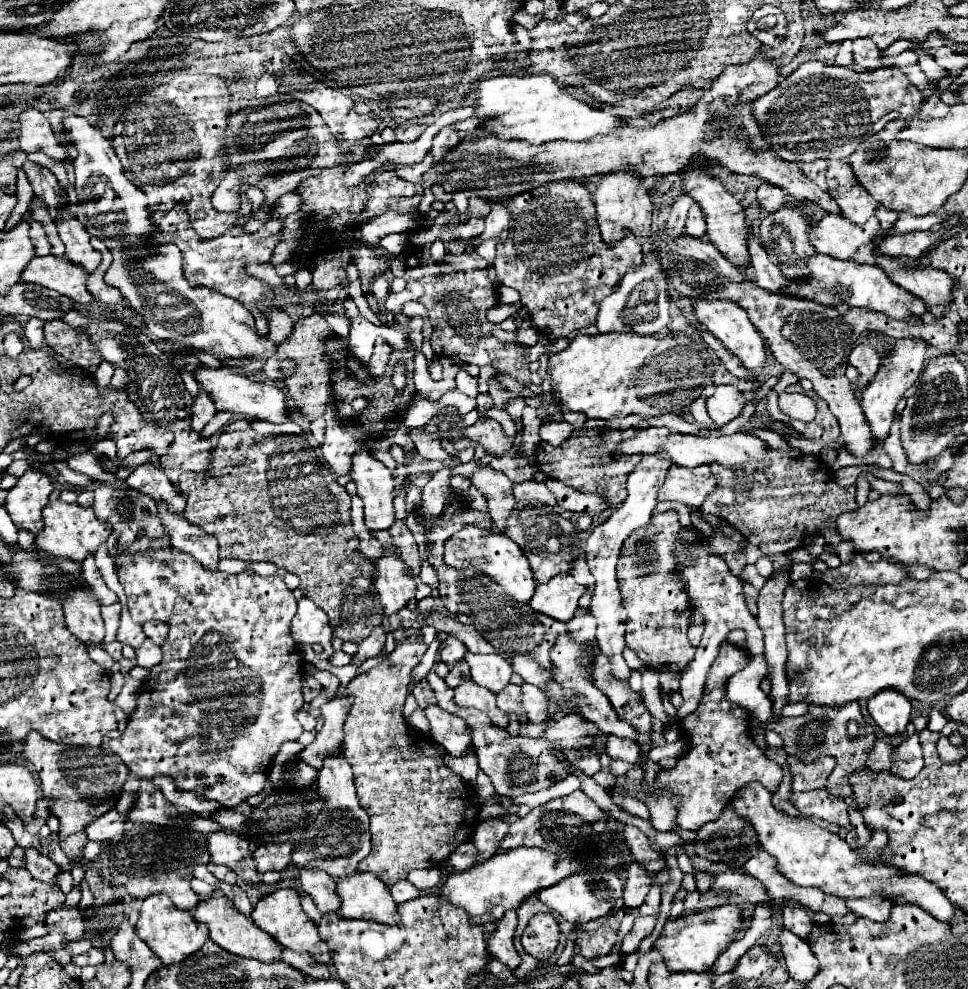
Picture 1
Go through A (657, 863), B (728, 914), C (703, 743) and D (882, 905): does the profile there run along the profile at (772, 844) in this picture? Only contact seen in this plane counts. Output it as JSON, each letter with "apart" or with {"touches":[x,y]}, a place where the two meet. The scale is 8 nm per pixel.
{"A":"apart","B":"apart","C":{"touches":[746,785]},"D":{"touches":[873,895]}}

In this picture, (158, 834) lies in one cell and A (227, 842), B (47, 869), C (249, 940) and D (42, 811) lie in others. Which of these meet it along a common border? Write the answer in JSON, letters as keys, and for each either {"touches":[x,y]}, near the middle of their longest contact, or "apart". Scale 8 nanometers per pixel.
{"A":{"touches":[207,849]},"B":"apart","C":{"touches":[196,904]},"D":"apart"}

